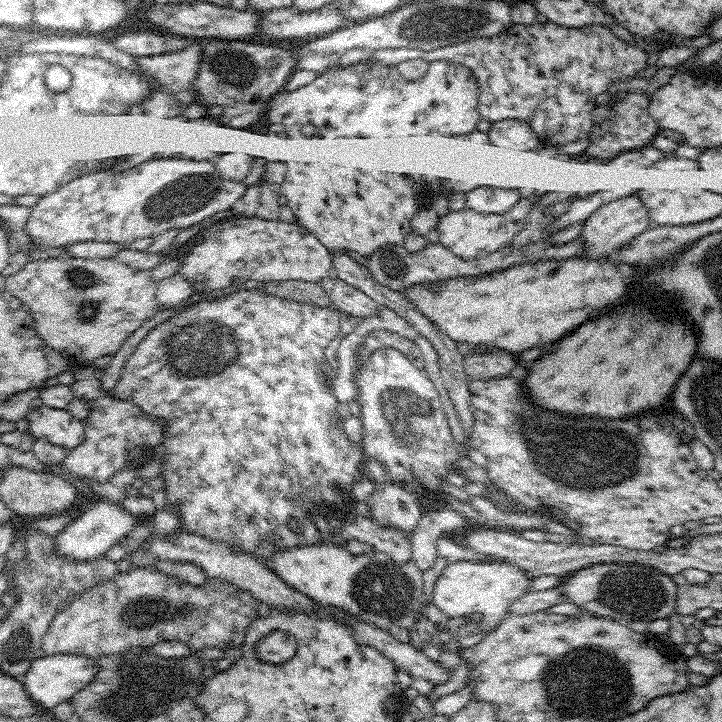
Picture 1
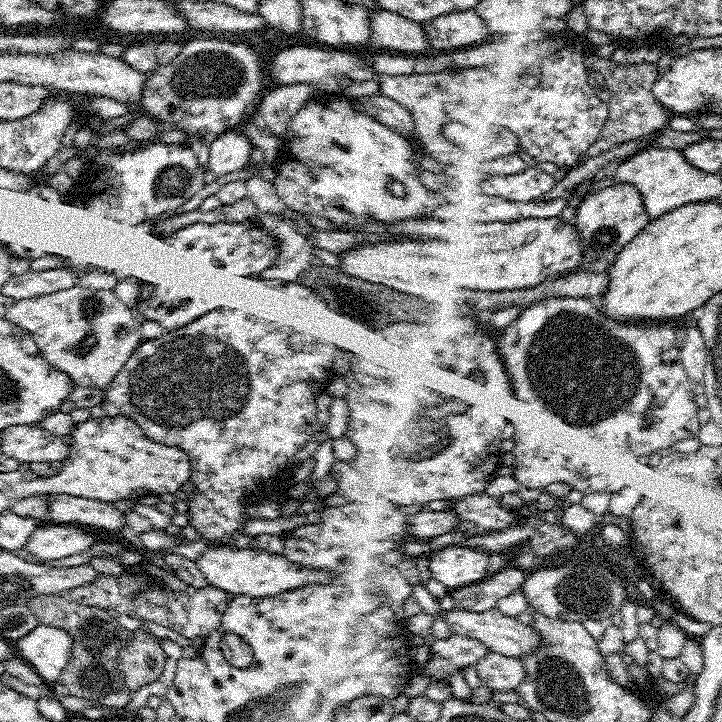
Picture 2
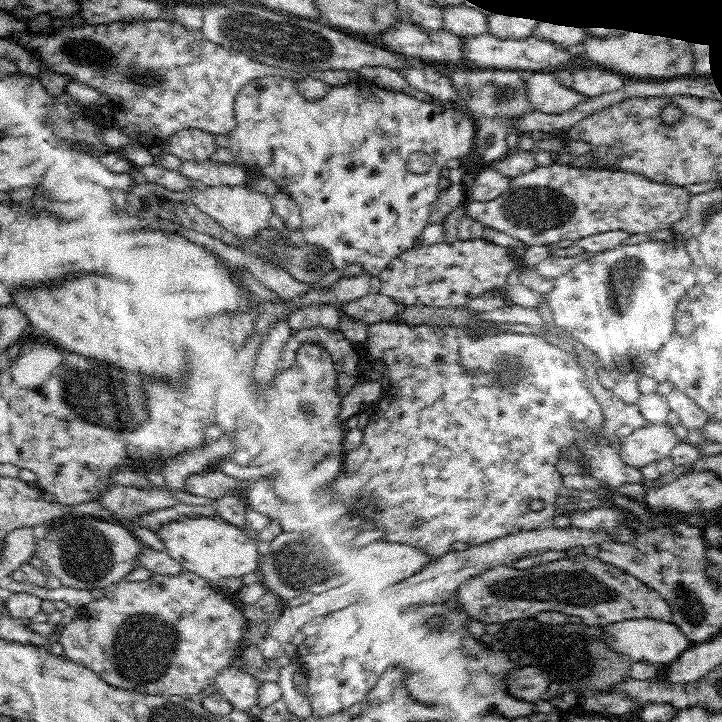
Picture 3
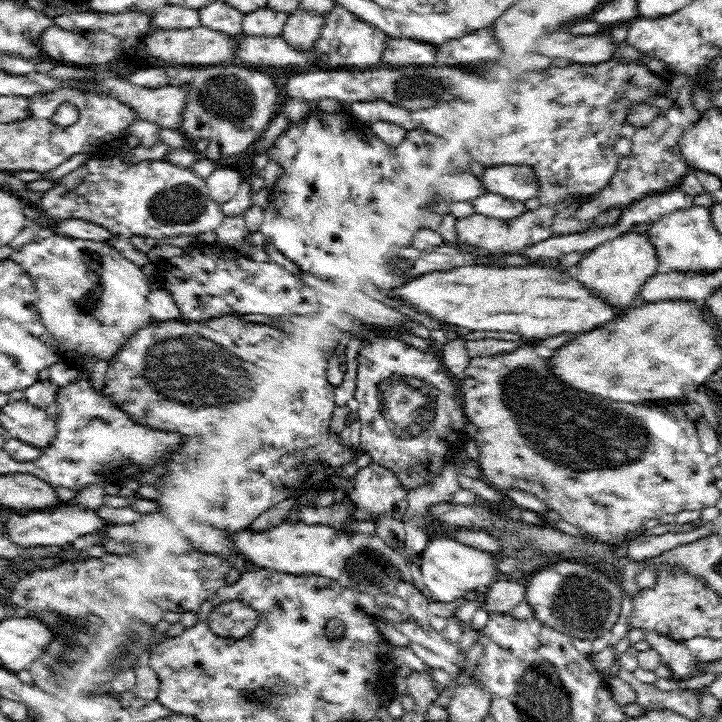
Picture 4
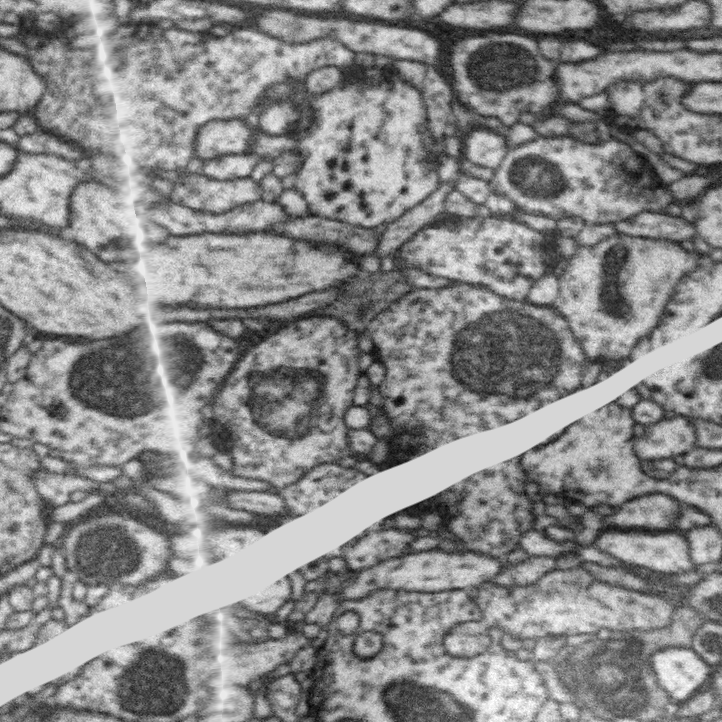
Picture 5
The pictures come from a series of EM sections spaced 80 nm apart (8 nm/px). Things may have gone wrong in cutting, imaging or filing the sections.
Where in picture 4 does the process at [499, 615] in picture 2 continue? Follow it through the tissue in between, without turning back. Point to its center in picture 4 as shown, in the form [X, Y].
[433, 650]

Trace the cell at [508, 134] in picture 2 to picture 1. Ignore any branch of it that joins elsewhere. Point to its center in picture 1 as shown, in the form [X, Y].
[517, 137]

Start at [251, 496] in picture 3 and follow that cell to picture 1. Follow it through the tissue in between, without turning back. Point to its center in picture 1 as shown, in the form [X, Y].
[397, 545]

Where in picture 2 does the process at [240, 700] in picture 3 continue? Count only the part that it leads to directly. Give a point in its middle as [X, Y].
[497, 672]

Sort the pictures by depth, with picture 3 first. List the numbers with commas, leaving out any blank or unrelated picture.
3, 1, 4, 5, 2

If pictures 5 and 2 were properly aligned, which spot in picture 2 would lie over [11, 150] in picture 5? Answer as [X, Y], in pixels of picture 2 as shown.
[695, 144]

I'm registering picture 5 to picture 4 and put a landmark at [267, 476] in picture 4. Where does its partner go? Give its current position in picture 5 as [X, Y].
[462, 511]

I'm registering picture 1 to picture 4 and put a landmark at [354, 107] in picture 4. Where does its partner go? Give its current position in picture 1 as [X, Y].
[369, 58]

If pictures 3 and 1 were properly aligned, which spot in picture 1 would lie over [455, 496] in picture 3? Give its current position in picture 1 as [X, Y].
[263, 490]

